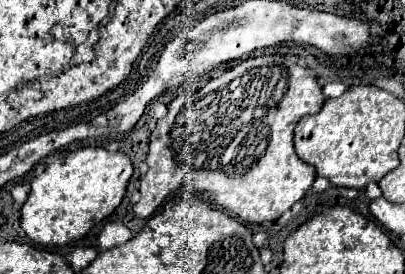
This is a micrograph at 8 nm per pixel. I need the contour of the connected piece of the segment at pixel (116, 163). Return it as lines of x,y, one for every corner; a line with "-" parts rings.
94,146
70,152
64,162
48,164
46,170
32,180
30,196
22,206
24,232
40,246
66,246
70,240
84,238
92,226
120,206
130,176
132,162
124,152

